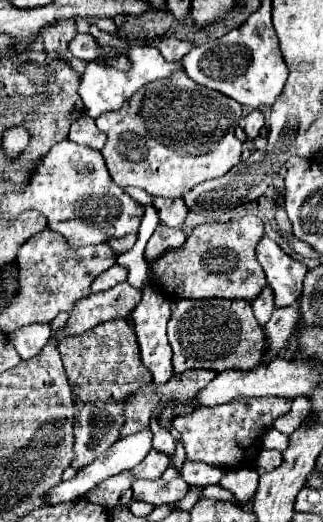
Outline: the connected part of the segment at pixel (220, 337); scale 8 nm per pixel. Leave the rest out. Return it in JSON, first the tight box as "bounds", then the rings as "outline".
{"bounds":[169,300,265,374],"outline":[[[171,300],[169,344],[173,348],[173,370],[181,374],[191,368],[215,372],[249,370],[261,362],[265,350],[265,332],[245,300]]]}

